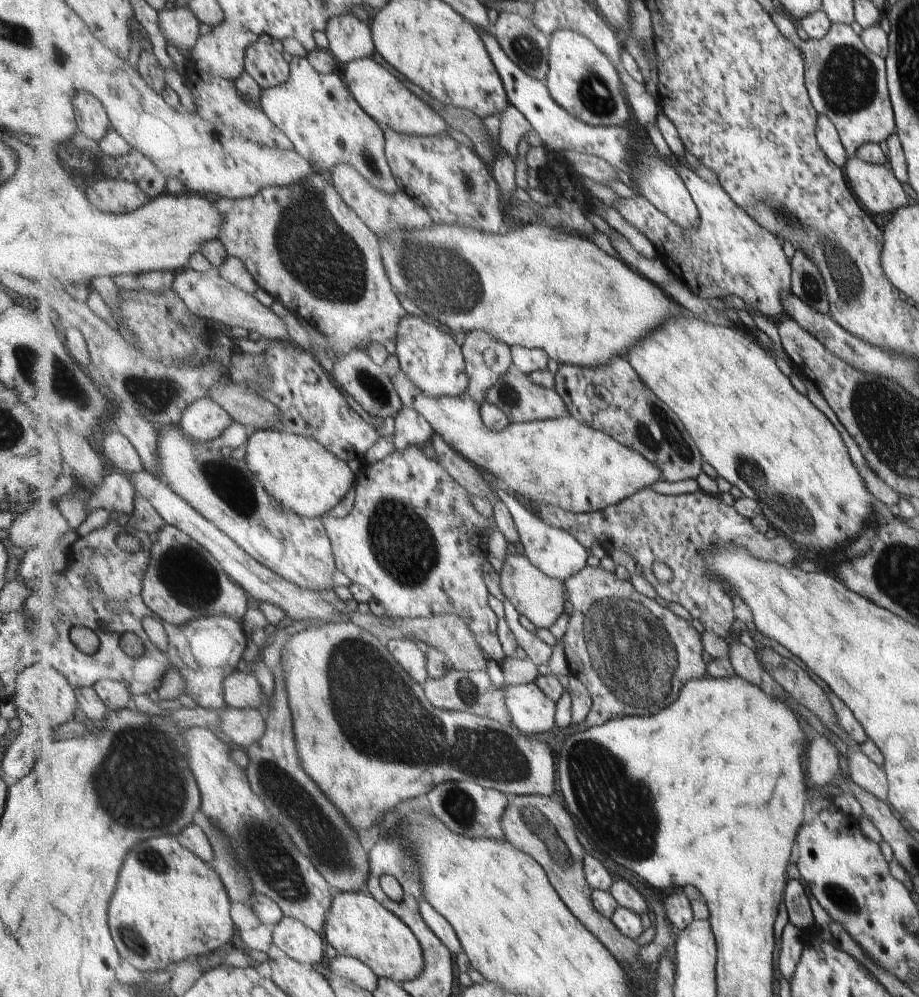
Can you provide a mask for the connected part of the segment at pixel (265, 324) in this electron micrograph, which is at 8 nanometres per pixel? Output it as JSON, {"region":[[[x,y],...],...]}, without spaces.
{"region":[[[191,266],[180,270],[176,274],[173,288],[176,293],[188,304],[188,307],[205,320],[215,319],[227,327],[238,326],[248,331],[258,332],[272,342],[294,343],[289,336],[289,328],[285,322],[269,308],[266,308],[255,296],[241,290],[230,280],[226,279],[215,267],[208,271],[196,271]]]}

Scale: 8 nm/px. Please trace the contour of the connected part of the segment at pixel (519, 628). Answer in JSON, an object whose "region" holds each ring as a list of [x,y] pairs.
{"region":[[[505,600],[505,610],[507,610],[509,626],[511,626],[511,630],[515,633],[520,648],[524,650],[535,664],[539,666],[541,666],[541,664],[547,665],[554,653],[554,647],[549,646],[543,638],[539,638],[535,632],[527,630],[527,628],[519,622],[519,611],[510,600]]]}

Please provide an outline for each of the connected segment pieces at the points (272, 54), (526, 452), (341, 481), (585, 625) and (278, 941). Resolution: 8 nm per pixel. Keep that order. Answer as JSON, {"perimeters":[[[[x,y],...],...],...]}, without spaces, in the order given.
{"perimeters":[[[[254,42],[246,50],[244,67],[263,90],[285,84],[290,79],[290,62],[271,44]]],[[[401,368],[395,370],[387,369],[387,374],[389,374],[391,380],[394,382],[395,390],[399,393],[402,398],[405,407],[411,407],[417,409],[430,423],[434,430],[441,435],[454,449],[457,449],[462,455],[464,455],[469,461],[473,461],[476,465],[479,465],[493,474],[496,478],[500,478],[508,488],[521,494],[533,501],[541,501],[547,504],[561,504],[567,510],[574,510],[578,513],[586,513],[591,511],[598,511],[606,509],[609,505],[619,504],[622,500],[632,497],[639,491],[649,489],[654,487],[659,483],[667,482],[665,480],[665,474],[663,470],[655,464],[655,462],[650,462],[630,446],[620,443],[616,438],[613,438],[606,431],[599,429],[594,429],[591,425],[584,422],[579,422],[578,418],[573,415],[568,414],[566,417],[558,419],[547,419],[538,421],[523,421],[520,423],[511,423],[505,430],[496,431],[491,430],[486,422],[482,419],[482,410],[480,404],[467,392],[462,395],[457,396],[446,396],[446,397],[434,397],[433,395],[428,395],[424,390],[421,390],[415,383],[414,380]]],[[[259,430],[250,435],[245,460],[249,470],[264,484],[267,492],[302,517],[321,517],[330,512],[355,486],[356,473],[318,440],[285,430]]],[[[587,565],[565,583],[567,597],[574,605],[574,613],[569,616],[567,630],[561,640],[568,654],[572,674],[589,688],[594,700],[588,720],[582,727],[588,729],[626,716],[655,714],[673,704],[683,686],[691,679],[708,675],[701,634],[689,620],[680,618],[657,600],[637,592],[630,581],[619,580],[617,574],[599,566]]],[[[284,916],[272,933],[274,944],[297,962],[319,964],[326,957],[325,937],[299,919]]]]}

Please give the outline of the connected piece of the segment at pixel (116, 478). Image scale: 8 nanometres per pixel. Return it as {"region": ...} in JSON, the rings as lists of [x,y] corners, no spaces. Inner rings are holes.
{"region":[[[112,472],[101,487],[87,494],[87,511],[103,507],[120,518],[132,517],[136,491],[128,473]]]}

